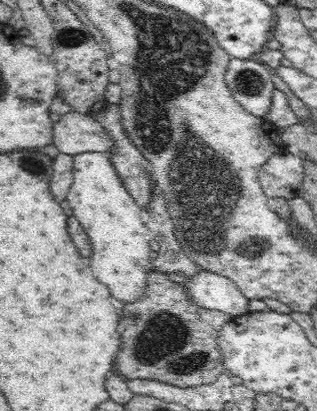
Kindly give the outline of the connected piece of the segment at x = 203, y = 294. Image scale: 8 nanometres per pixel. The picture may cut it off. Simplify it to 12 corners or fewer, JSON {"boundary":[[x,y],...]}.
{"boundary":[[200,271],[186,278],[196,305],[227,318],[248,313],[234,282]]}

